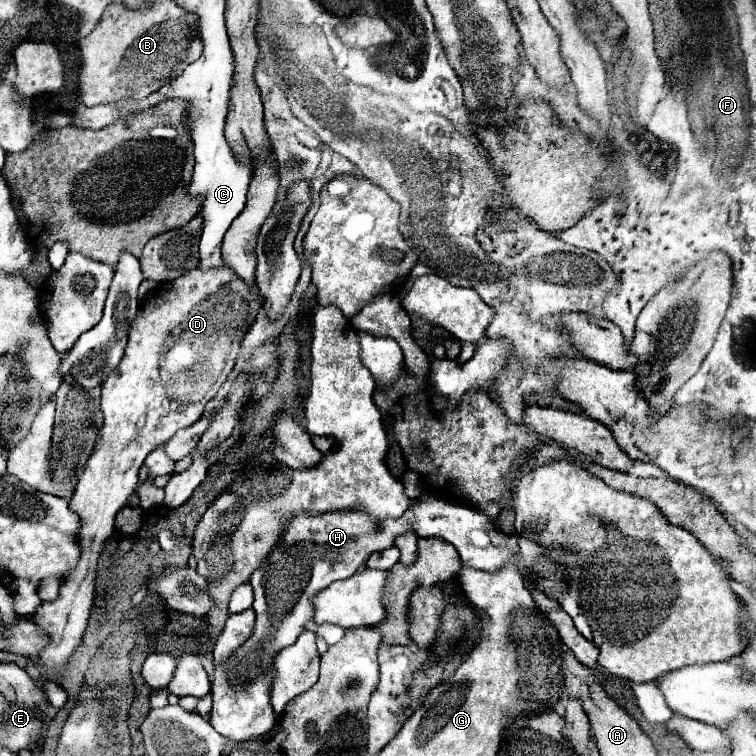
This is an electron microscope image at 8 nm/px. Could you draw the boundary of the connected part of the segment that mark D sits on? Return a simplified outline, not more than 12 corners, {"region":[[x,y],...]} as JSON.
{"region":[[193,269],[141,303],[69,509],[81,557],[33,623],[81,643],[145,457],[201,419],[261,295]]}

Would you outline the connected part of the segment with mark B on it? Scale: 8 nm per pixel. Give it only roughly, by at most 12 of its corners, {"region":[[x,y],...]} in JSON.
{"region":[[173,1],[77,41],[83,105],[143,99],[201,55]]}

